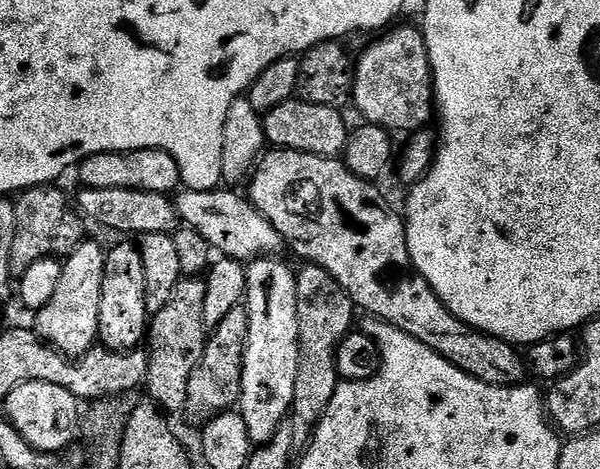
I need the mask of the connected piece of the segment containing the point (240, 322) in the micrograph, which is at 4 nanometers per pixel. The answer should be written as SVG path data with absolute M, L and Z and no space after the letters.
M238 306L220 321L208 335L204 357L200 365L194 367L192 377L188 381L188 397L184 415L197 425L205 425L223 415L225 411L235 410L242 398L242 382L244 381L244 353L248 341L248 313L245 306Z

